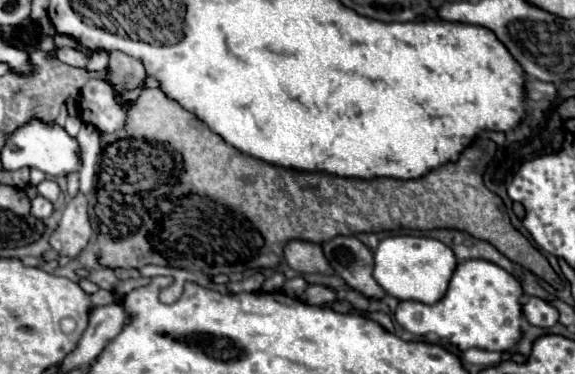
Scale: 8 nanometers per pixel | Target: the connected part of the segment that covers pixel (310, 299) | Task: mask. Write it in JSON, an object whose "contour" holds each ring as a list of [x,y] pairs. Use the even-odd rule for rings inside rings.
{"contour":[[[307,285],[307,289],[303,291],[301,295],[301,301],[309,303],[309,305],[321,305],[321,303],[327,303],[327,301],[333,301],[337,299],[337,291],[331,289],[331,287],[325,287],[325,285]]]}

